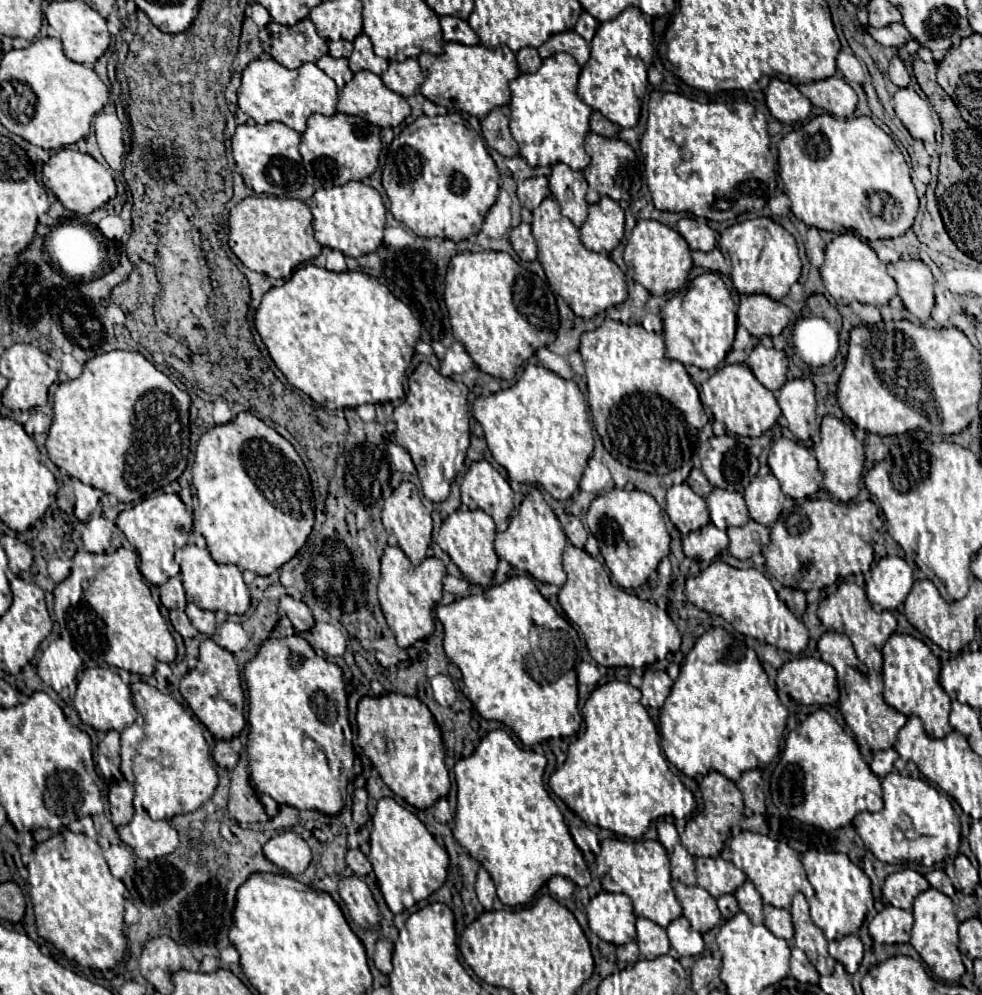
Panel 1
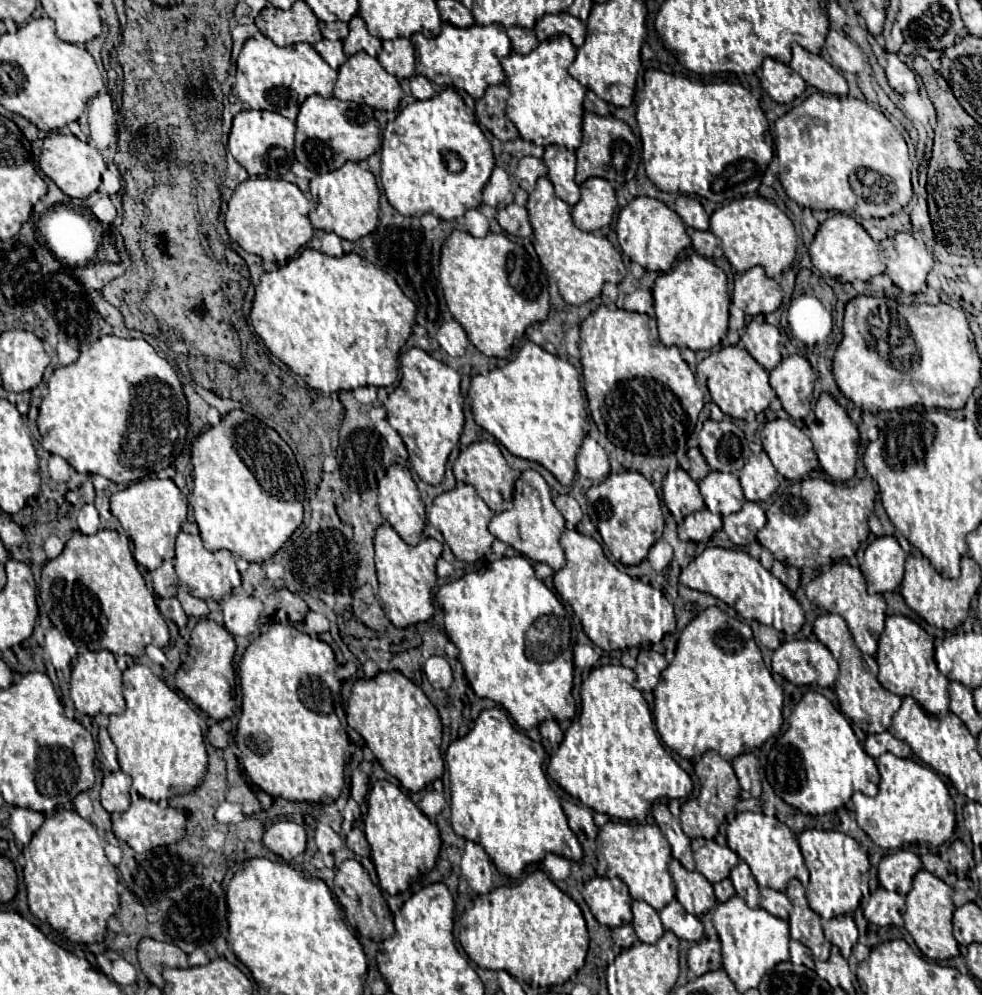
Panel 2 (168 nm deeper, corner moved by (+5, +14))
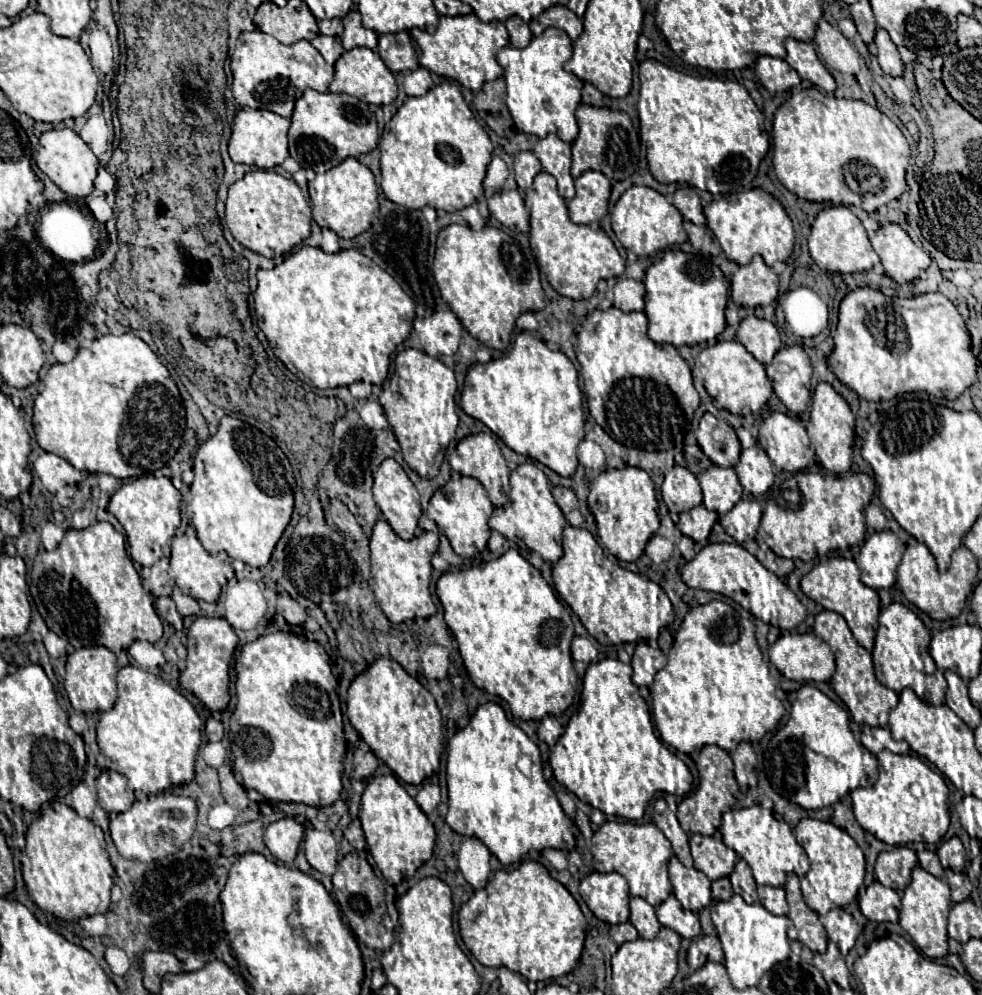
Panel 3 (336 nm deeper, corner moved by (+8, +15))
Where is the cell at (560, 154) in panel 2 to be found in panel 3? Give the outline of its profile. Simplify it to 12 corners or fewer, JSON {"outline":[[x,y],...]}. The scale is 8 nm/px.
{"outline":[[556,134],[534,146],[542,170],[558,180],[564,200],[574,198],[570,146]]}

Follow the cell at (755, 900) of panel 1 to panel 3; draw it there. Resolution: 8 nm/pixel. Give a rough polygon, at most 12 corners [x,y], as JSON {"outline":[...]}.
{"outline":[[738,860],[730,874],[734,894],[758,902],[750,866]]}

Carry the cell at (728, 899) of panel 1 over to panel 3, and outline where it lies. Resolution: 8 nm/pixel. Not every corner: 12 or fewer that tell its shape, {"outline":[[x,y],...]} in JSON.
{"outline":[[728,878],[712,882],[712,898],[728,900],[734,892]]}

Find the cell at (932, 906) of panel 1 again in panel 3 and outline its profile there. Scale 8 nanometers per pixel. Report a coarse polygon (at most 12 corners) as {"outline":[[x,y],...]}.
{"outline":[[916,866],[900,926],[928,958],[948,954],[950,886]]}

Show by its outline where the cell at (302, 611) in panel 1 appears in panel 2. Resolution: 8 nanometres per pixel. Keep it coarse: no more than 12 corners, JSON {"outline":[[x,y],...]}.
{"outline":[[289,589],[277,597],[293,623],[305,619],[309,607]]}

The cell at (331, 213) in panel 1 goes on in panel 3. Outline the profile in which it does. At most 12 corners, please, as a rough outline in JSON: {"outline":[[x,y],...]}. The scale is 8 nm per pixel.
{"outline":[[356,158],[308,182],[314,222],[340,238],[378,210],[374,174]]}

